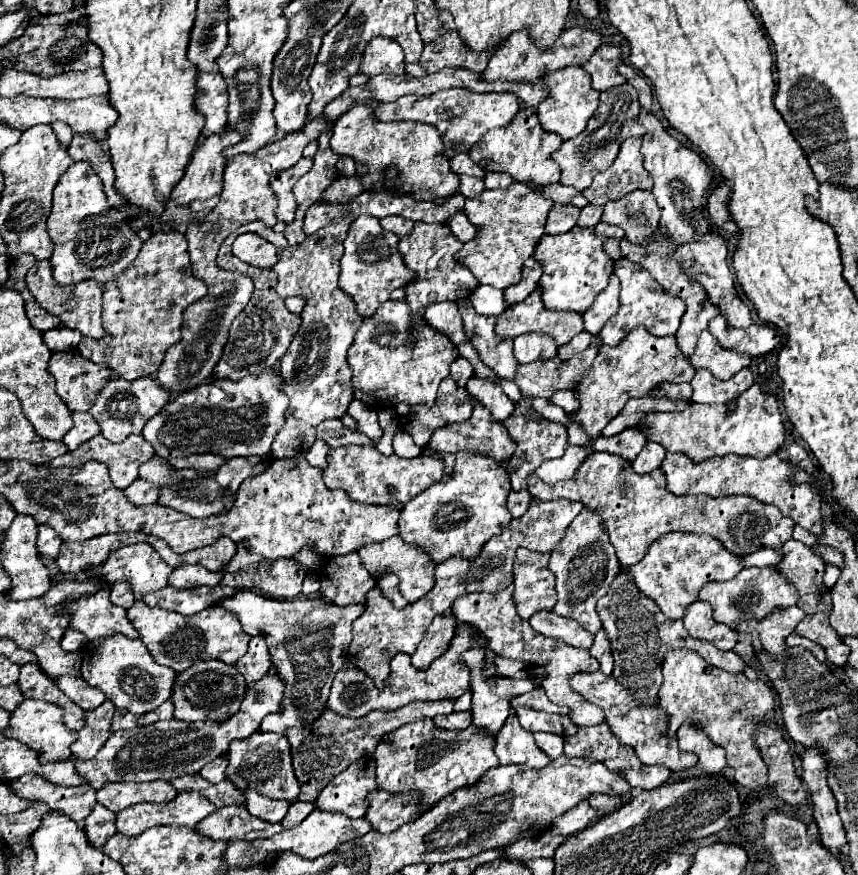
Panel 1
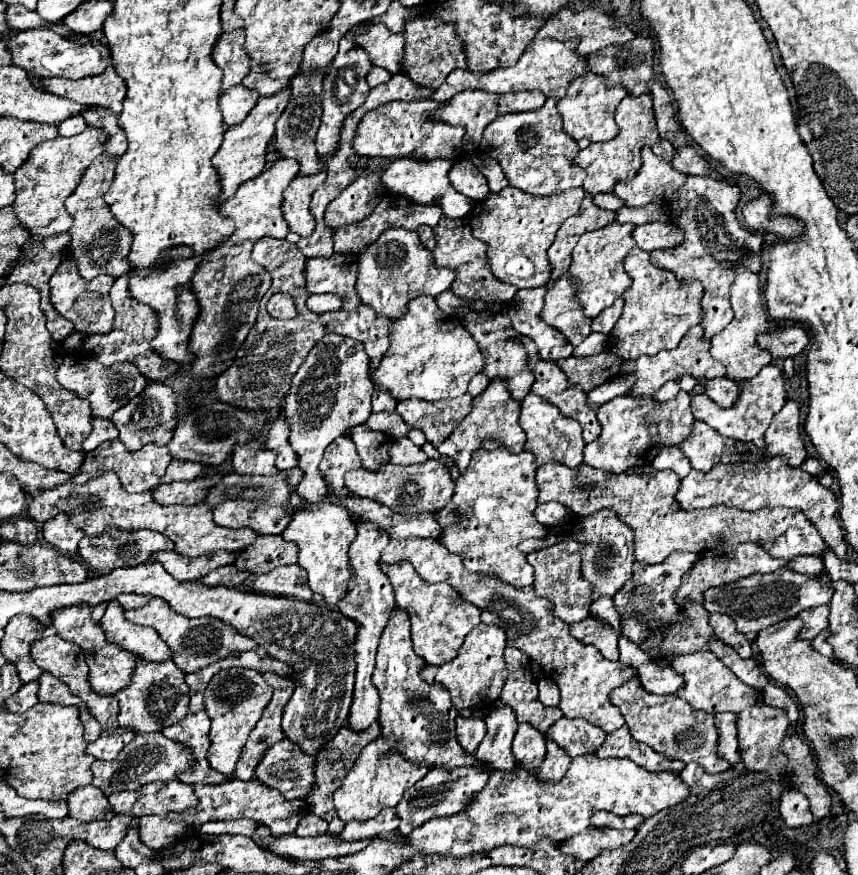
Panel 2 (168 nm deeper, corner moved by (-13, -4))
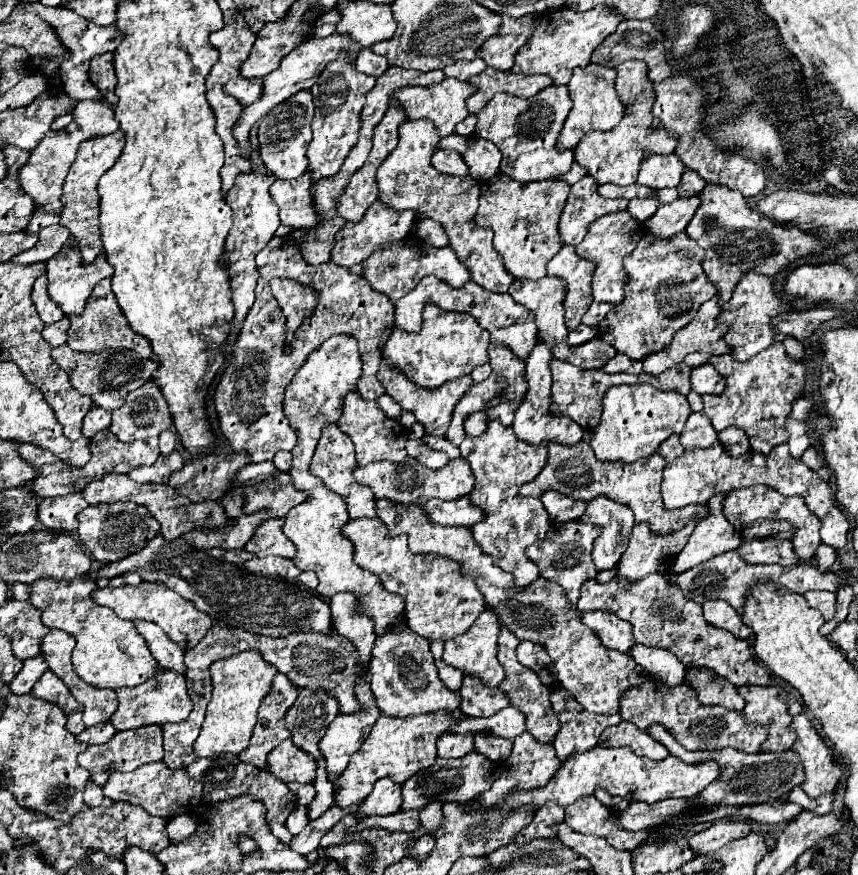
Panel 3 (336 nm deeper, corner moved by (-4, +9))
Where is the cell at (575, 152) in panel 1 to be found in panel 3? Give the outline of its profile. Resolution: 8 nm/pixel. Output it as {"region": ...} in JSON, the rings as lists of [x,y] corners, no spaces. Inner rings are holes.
{"region":[[[625,61],[621,65],[617,65],[617,91],[619,95],[631,95],[625,103],[625,115],[621,119],[621,123],[609,131],[589,131],[575,147],[575,161],[597,181],[597,183],[615,183],[615,185],[633,185],[637,181],[637,173],[639,173],[639,163],[645,157],[645,151],[649,153],[673,153],[677,139],[669,137],[663,129],[653,129],[651,121],[651,107],[653,107],[653,83],[647,81],[645,77],[647,69],[645,63],[641,61]]]}

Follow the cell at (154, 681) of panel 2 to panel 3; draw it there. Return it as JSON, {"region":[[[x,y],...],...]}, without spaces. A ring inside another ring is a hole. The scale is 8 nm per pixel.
{"region":[[[157,669],[157,675],[153,675],[149,681],[145,681],[143,685],[137,687],[119,687],[115,689],[117,693],[117,701],[119,707],[111,717],[111,725],[117,731],[125,731],[125,729],[137,729],[143,725],[163,725],[167,721],[183,721],[185,717],[189,717],[191,713],[191,699],[187,695],[187,687],[185,687],[185,677],[169,671],[169,669]]]}

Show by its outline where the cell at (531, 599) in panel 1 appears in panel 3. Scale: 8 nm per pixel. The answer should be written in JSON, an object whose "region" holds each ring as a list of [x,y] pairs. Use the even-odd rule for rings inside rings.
{"region":[[[567,521],[559,527],[551,527],[551,533],[539,545],[531,545],[525,549],[525,555],[539,567],[541,577],[547,581],[559,583],[565,589],[567,601],[573,609],[577,607],[581,585],[597,577],[597,569],[591,561],[591,549],[593,549],[593,541],[597,533],[599,533],[597,525],[585,525],[581,521]]]}

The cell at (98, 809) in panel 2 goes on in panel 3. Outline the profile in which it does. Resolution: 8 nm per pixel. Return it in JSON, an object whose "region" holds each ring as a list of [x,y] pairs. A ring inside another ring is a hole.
{"region":[[[87,781],[83,801],[85,801],[89,807],[99,807],[99,805],[111,805],[111,803],[113,803],[109,797],[103,795],[103,789],[101,789],[99,785],[95,785],[93,781]]]}

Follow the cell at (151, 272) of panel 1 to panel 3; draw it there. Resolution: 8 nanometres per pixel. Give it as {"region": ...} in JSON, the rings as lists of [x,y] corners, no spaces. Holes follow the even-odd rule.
{"region":[[[111,279],[101,281],[95,289],[93,295],[89,297],[85,311],[77,317],[69,317],[71,319],[71,329],[69,329],[69,347],[75,351],[83,351],[83,353],[99,353],[105,349],[117,349],[117,347],[125,347],[125,349],[137,349],[137,353],[145,359],[149,359],[153,355],[151,345],[145,337],[133,333],[133,329],[129,327],[121,307],[117,305],[115,293],[111,291]]]}

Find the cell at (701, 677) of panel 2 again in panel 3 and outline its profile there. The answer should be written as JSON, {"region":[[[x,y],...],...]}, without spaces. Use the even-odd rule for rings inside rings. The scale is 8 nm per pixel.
{"region":[[[741,685],[737,687],[737,693],[745,699],[745,723],[759,723],[767,729],[767,739],[761,743],[763,753],[779,753],[793,745],[795,733],[789,729],[791,715],[787,713],[787,705],[777,697],[777,687],[757,687],[757,685]]]}

